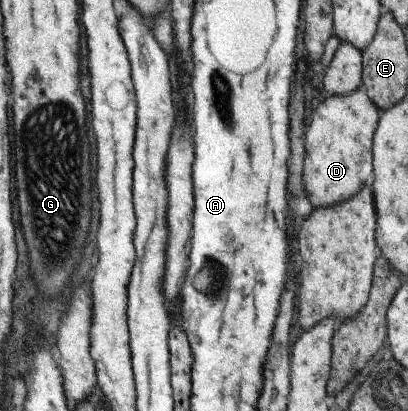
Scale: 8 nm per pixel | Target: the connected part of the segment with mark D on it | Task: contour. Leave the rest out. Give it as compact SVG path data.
M363 89L346 95L331 95L311 112L303 134L303 170L301 180L313 208L345 202L353 196L371 174L371 136L377 124L377 110Z

